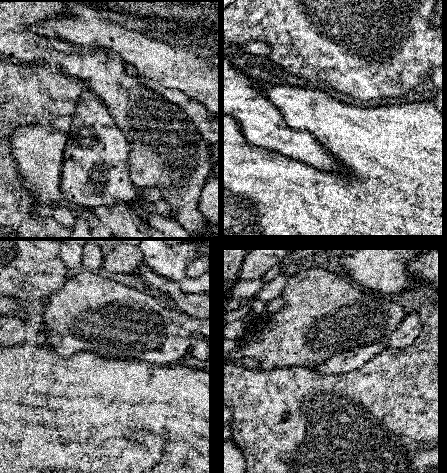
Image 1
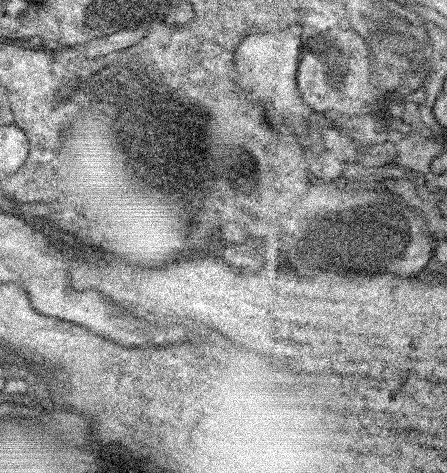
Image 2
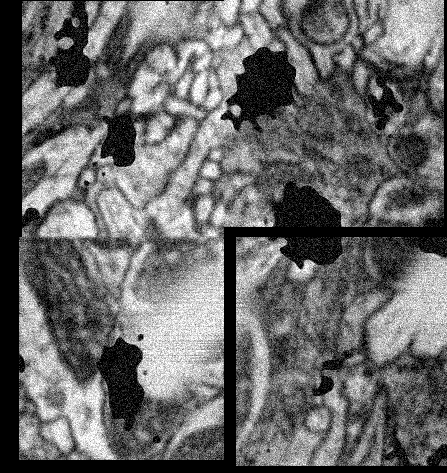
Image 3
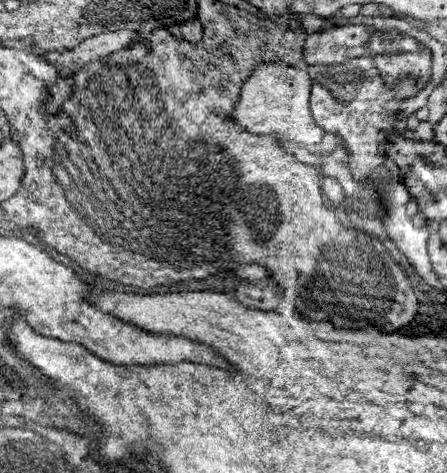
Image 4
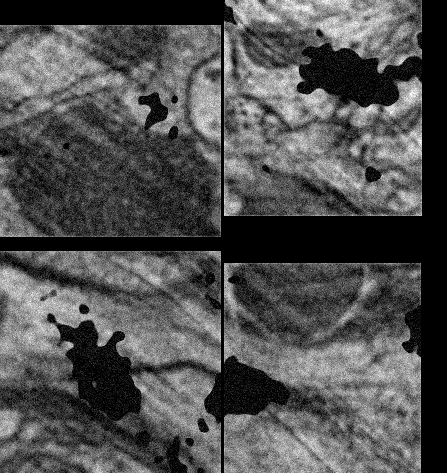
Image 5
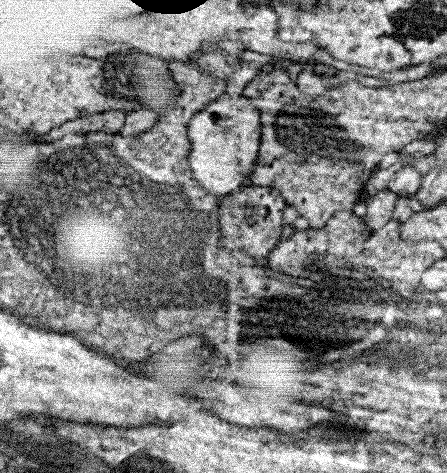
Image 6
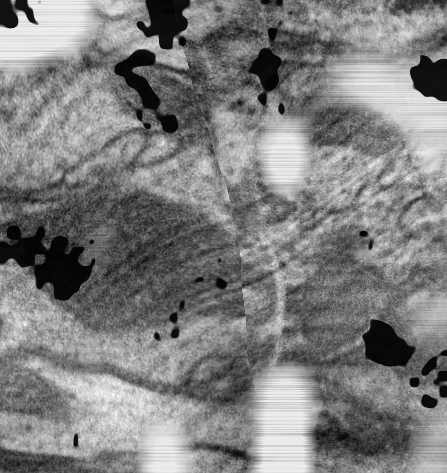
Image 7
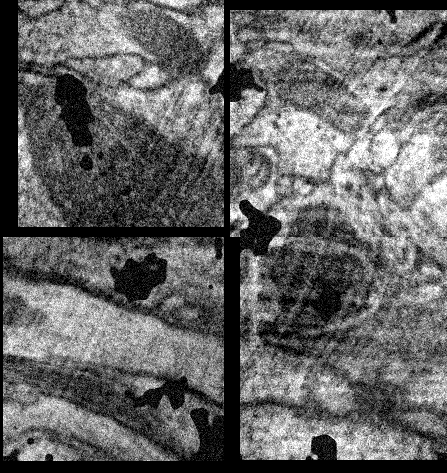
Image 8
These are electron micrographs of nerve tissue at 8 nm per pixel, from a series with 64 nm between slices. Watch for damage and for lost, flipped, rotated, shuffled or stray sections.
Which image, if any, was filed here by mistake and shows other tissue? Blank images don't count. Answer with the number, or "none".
3

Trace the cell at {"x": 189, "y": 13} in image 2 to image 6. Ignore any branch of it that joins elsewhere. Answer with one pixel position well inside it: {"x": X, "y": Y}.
{"x": 138, "y": 123}

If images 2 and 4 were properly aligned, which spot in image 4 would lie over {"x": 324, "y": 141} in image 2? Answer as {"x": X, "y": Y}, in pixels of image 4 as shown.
{"x": 335, "y": 159}

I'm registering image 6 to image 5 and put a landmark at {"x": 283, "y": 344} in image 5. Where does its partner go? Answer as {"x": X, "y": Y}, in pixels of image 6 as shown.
{"x": 303, "y": 359}

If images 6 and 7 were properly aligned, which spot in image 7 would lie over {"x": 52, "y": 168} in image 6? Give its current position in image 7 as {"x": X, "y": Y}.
{"x": 70, "y": 215}

